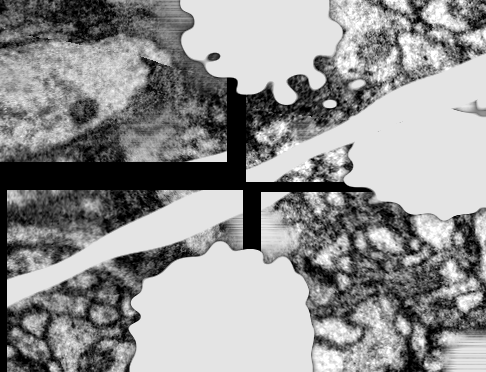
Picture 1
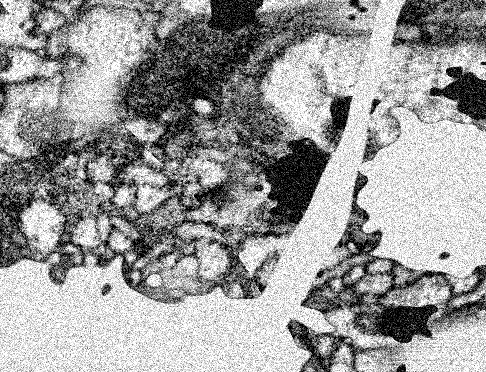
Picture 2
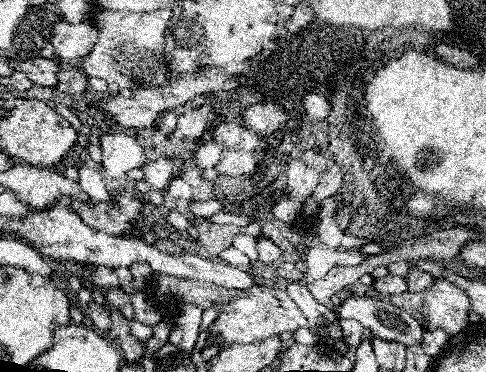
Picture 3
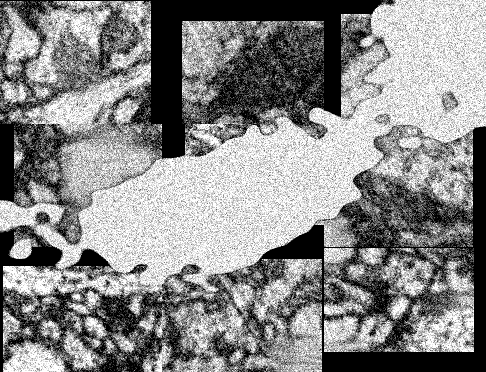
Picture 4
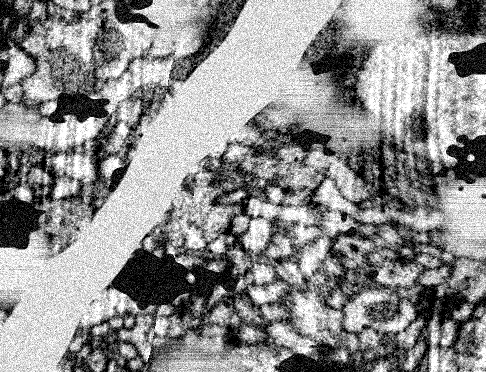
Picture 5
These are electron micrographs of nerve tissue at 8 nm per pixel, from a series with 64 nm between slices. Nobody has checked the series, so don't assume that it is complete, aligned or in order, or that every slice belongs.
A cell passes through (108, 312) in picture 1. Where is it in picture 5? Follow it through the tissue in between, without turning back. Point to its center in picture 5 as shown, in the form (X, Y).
(397, 273)

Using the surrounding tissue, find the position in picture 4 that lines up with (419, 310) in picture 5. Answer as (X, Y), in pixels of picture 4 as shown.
(350, 294)

